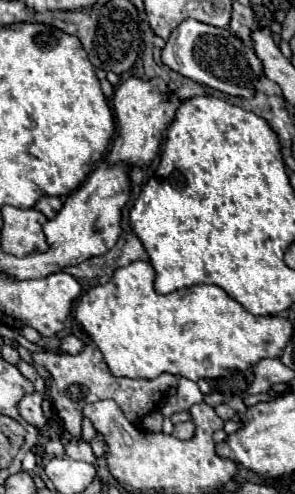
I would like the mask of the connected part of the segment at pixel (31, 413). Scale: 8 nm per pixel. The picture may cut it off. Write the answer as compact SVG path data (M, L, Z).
M27 394L27 396L19 402L19 414L21 414L29 424L33 424L35 428L43 428L45 422L47 422L47 418L45 418L45 414L43 414L43 410L41 410L41 402L43 402L41 394Z

